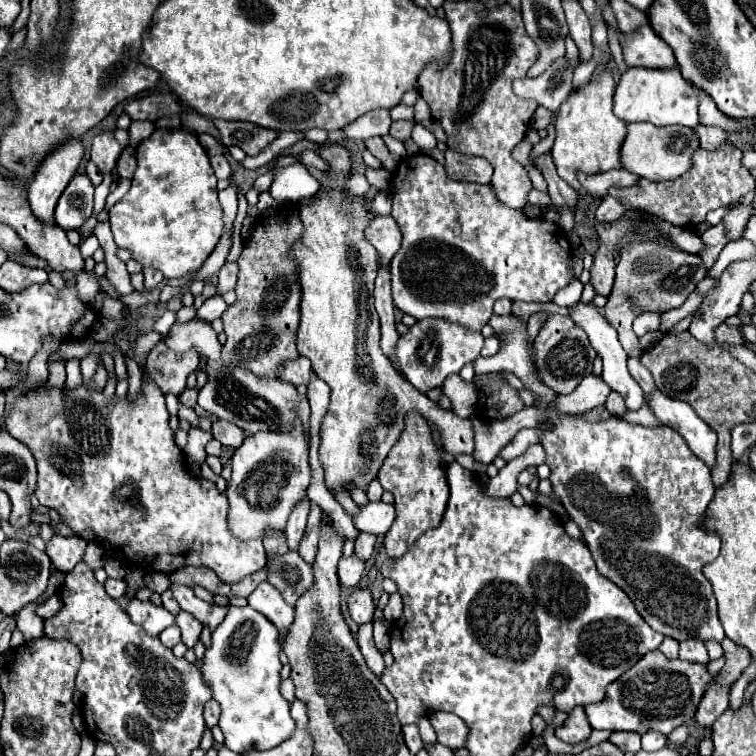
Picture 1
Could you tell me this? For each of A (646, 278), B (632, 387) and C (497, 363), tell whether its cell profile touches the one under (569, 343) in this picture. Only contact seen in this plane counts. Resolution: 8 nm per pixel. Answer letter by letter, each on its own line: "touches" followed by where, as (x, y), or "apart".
A: apart
B: touches (584, 334)
C: touches (549, 387)

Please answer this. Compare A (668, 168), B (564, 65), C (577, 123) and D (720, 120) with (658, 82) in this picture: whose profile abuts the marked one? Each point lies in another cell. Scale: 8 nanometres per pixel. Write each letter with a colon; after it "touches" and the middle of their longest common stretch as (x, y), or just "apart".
A: touches (661, 125)
B: apart
C: touches (612, 107)
D: touches (699, 105)

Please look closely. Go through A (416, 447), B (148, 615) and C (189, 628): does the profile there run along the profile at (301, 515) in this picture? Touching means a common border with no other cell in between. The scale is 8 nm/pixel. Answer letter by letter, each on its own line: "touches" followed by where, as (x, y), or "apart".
A: apart
B: apart
C: apart

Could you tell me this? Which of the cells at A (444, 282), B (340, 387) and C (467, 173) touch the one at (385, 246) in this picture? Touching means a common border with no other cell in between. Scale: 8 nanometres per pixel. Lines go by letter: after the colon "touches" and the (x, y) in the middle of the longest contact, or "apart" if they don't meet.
A: touches (401, 234)
B: touches (369, 241)
C: apart

